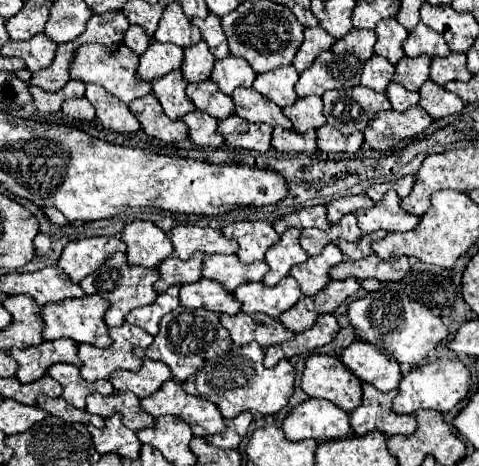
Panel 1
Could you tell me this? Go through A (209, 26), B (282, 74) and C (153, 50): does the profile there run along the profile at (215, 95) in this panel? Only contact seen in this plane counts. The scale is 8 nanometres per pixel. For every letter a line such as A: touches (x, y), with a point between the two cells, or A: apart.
A: apart
B: apart
C: apart

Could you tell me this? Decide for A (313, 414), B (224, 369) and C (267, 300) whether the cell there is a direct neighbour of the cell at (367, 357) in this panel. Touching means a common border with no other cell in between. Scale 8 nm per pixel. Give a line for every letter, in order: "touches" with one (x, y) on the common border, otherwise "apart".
A: apart
B: apart
C: apart

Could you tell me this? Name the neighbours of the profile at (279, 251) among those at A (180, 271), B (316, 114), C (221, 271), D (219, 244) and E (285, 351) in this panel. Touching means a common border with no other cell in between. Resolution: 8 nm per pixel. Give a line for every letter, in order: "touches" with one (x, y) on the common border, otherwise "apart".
A: apart
B: apart
C: touches (268, 269)
D: apart
E: apart

